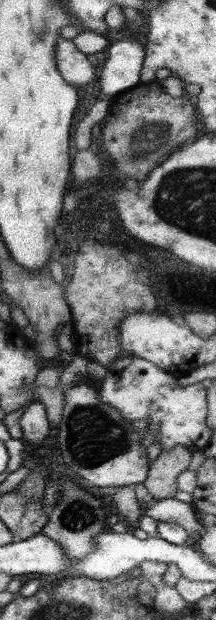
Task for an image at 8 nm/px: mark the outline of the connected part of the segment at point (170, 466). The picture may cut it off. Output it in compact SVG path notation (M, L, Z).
M175 445L171 450L163 450L151 464L144 486L153 500L173 498L178 488L177 477L187 470L192 451L183 445Z

